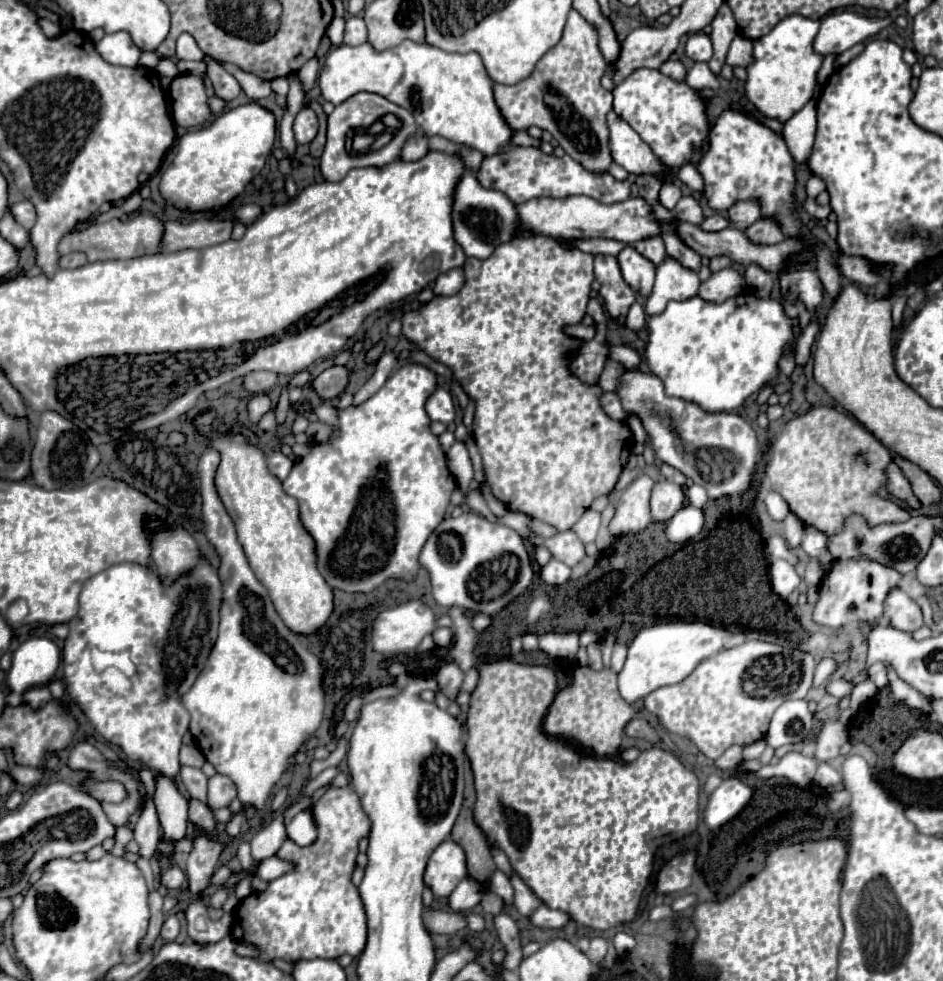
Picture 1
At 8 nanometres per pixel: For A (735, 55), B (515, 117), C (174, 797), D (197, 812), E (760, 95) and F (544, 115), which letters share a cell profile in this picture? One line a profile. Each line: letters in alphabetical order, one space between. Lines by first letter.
A
B F
C
D
E

